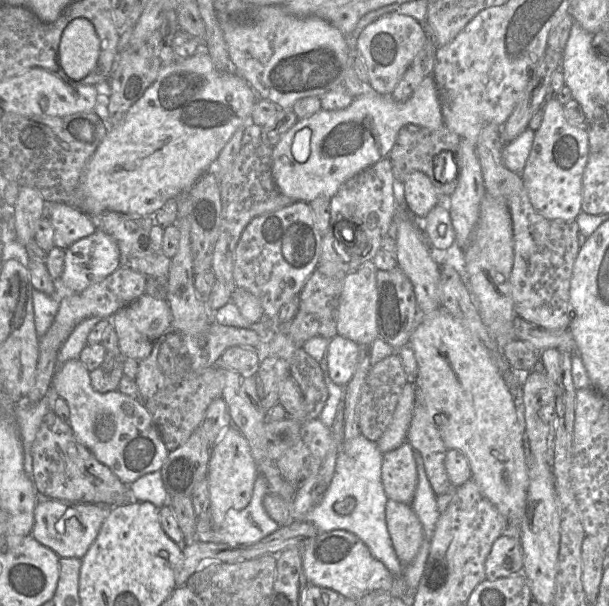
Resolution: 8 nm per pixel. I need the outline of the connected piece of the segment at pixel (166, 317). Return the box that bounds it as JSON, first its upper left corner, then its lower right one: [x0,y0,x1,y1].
[110,294,172,361]

